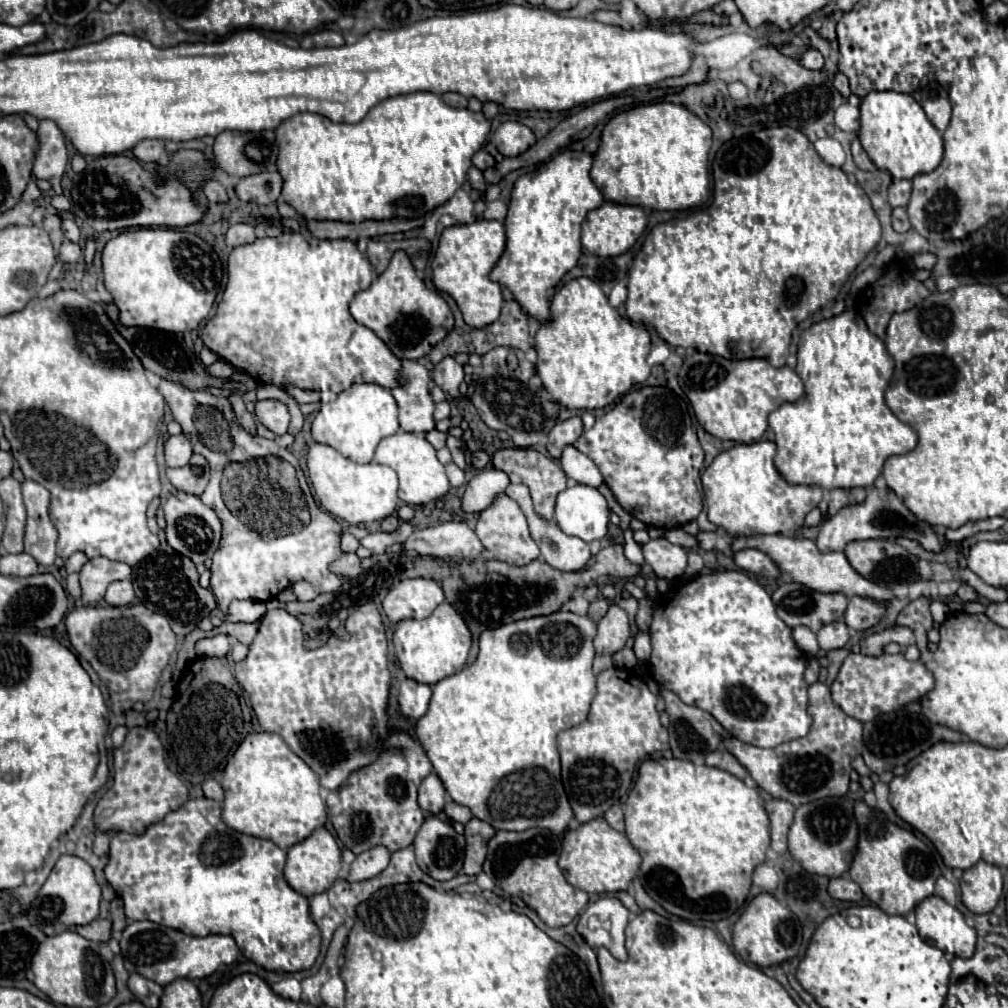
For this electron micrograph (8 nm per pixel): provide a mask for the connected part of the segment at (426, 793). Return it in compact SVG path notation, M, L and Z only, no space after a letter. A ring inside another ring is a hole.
M435 773L427 775L419 787L419 807L433 815L439 815L445 807L445 787Z

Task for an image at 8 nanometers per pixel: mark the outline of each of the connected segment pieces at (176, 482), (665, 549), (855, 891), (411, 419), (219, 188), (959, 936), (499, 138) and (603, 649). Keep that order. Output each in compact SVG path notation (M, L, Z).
M193 455L185 467L167 469L167 479L175 489L183 489L191 495L201 495L209 483L209 465L203 455Z
M665 537L651 539L647 545L643 545L643 555L659 579L677 579L687 569L685 549L669 543Z
M835 877L829 881L829 895L839 901L849 901L849 903L861 903L863 901L863 891L861 887L847 879L847 877Z
M403 361L401 369L403 385L393 389L393 397L399 405L399 423L403 431L427 433L433 423L433 399L429 395L429 371L417 361Z
M215 179L205 183L205 187L203 187L203 193L205 193L205 197L207 197L209 201L213 201L213 203L221 203L221 205L229 203L229 197L227 197L227 191L225 191L225 187L223 187L219 181L215 181Z
M931 895L915 907L919 937L929 945L939 947L943 953L955 957L971 957L975 953L977 933L965 923L965 917L945 903L941 897Z
M507 121L493 133L491 143L497 147L497 151L501 155L517 157L535 143L535 135L531 133L529 127L517 123L517 121Z
M611 603L607 615L597 625L597 637L595 637L595 649L597 653L617 653L625 647L627 639L631 635L631 623L625 609Z

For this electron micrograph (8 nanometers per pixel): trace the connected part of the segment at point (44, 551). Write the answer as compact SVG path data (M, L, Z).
M23 481L23 501L27 507L27 529L25 529L25 551L35 557L39 565L53 565L57 529L49 517L51 493L35 481Z

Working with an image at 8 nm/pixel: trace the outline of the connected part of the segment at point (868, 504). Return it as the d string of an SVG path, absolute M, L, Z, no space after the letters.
M869 489L865 503L861 503L861 505L859 505L859 503L853 503L853 505L841 509L841 511L839 511L835 517L831 517L829 521L823 521L823 523L821 523L819 535L817 535L817 539L815 539L815 545L817 545L817 549L819 549L821 553L831 553L831 551L843 551L845 545L851 543L851 541L861 541L861 539L885 539L885 537L899 537L899 535L919 541L919 543L921 543L925 549L929 549L929 551L941 551L941 549L945 549L945 547L939 543L939 539L937 539L937 535L935 535L935 529L933 529L929 523L917 519L917 517L903 505L903 501L901 501L895 493L889 493L887 499L881 499L875 489Z

